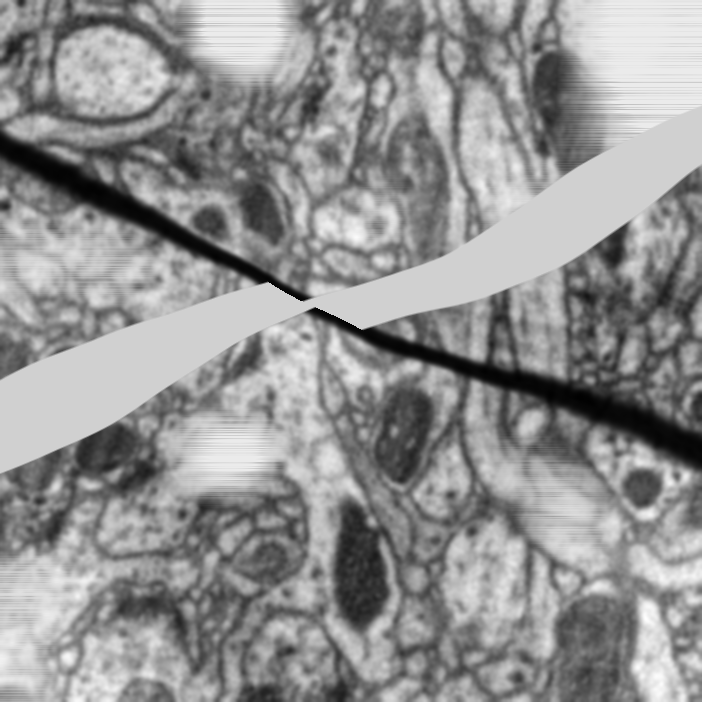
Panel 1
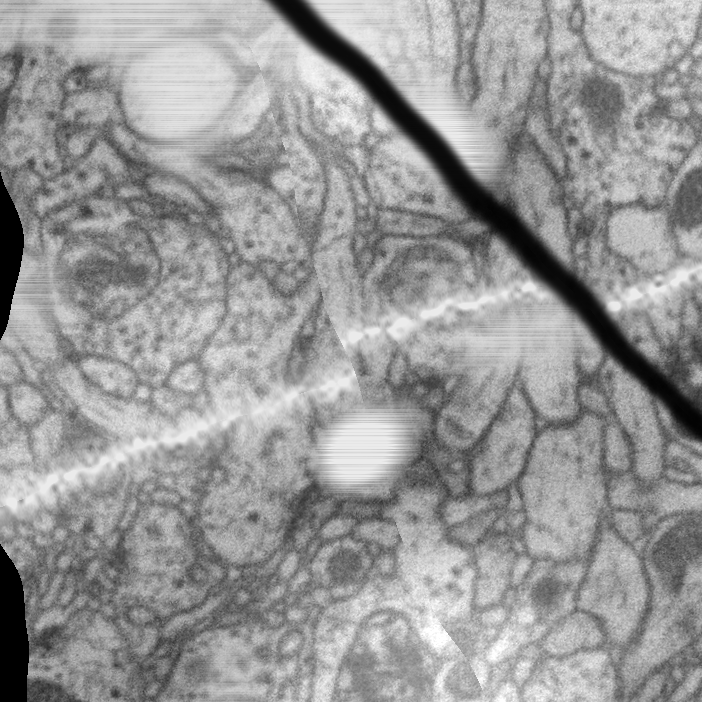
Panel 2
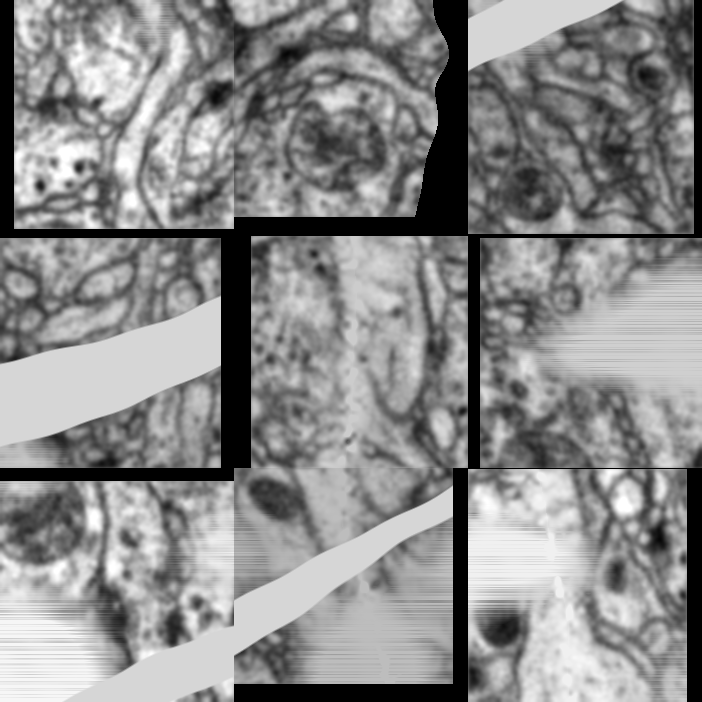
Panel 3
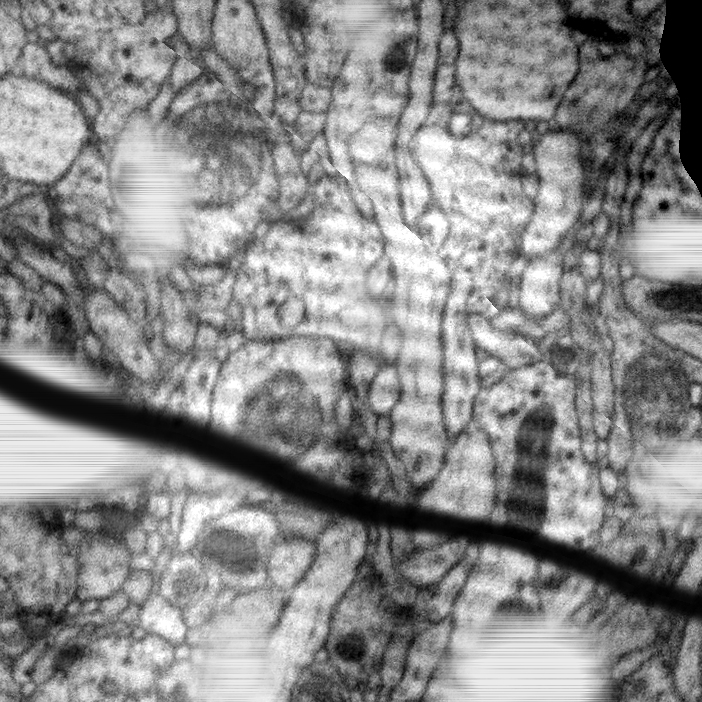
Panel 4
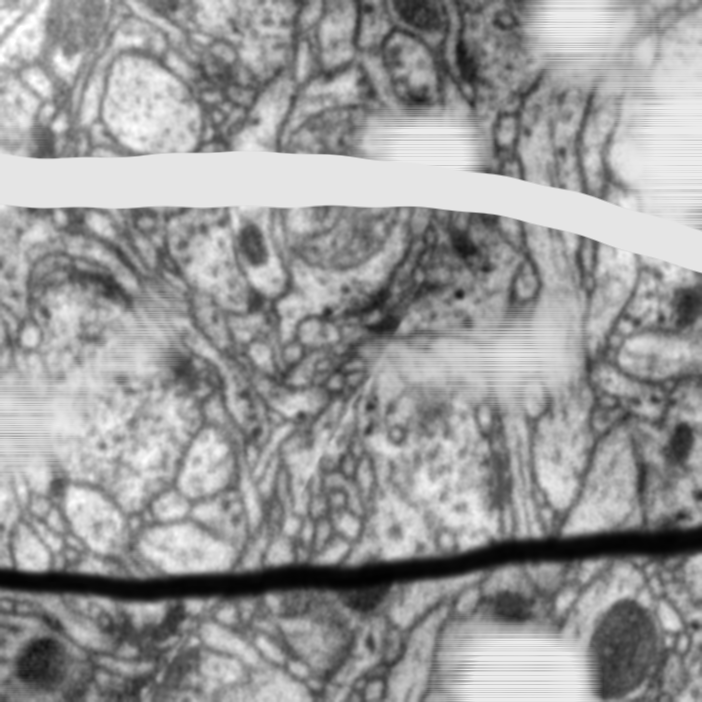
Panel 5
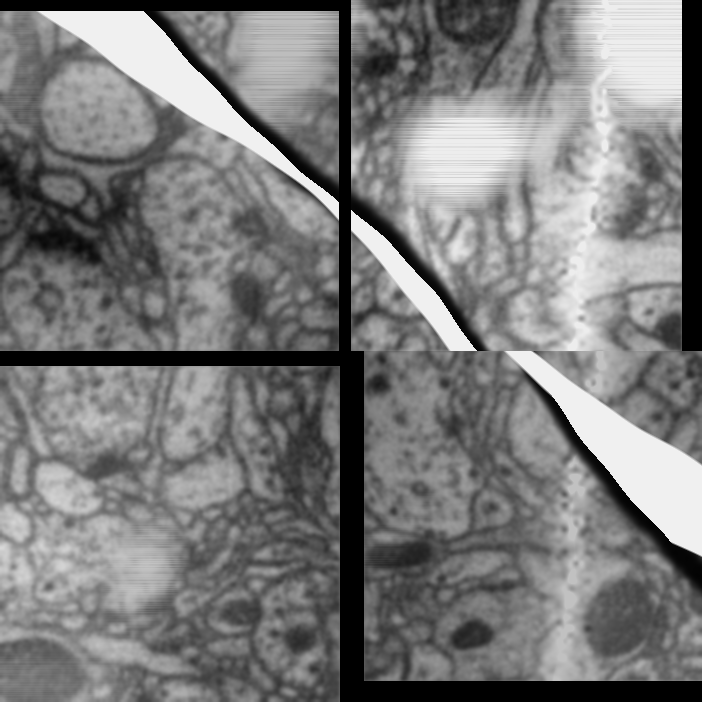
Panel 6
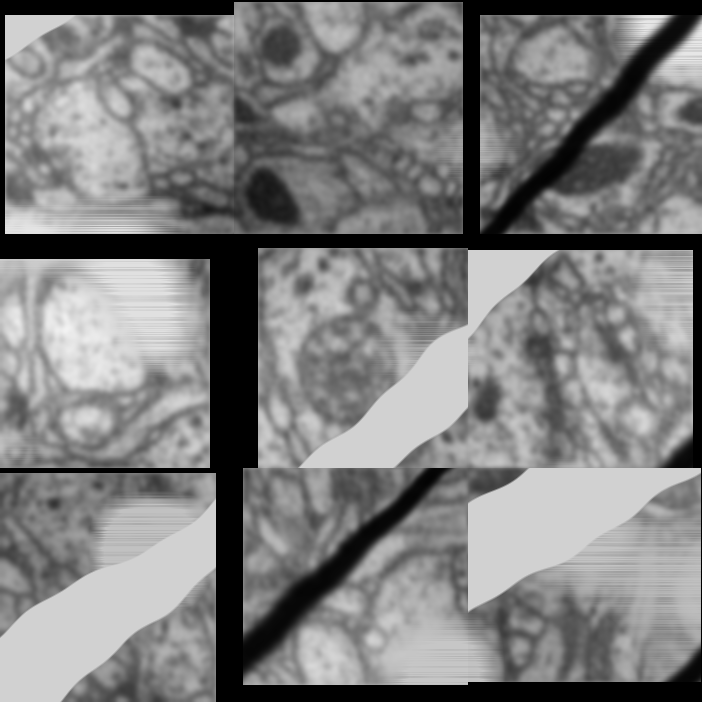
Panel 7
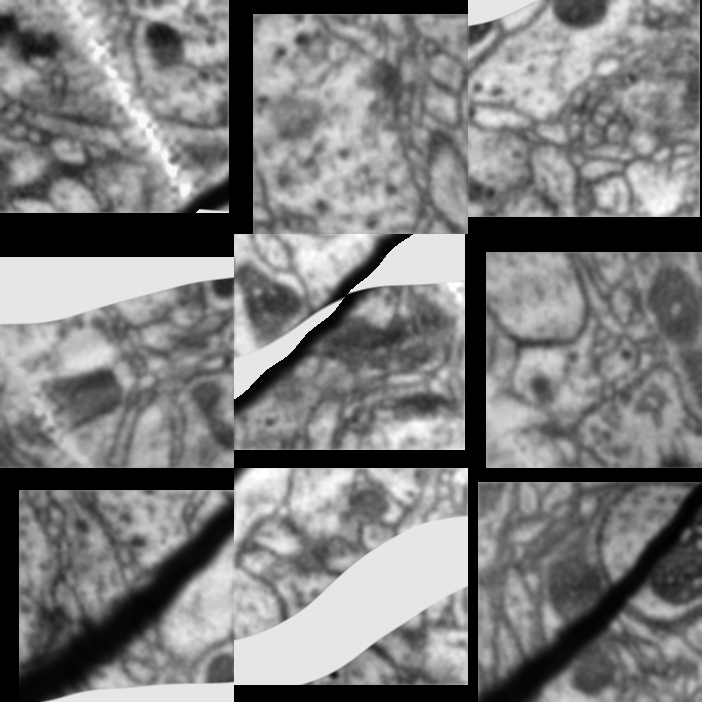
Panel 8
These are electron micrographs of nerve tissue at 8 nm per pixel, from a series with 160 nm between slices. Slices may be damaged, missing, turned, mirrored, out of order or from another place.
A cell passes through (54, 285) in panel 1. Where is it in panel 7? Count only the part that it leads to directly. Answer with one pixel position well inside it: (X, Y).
(158, 66)

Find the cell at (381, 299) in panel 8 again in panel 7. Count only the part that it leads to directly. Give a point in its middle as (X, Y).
(214, 133)

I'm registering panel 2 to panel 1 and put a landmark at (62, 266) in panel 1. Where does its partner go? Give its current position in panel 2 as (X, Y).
(129, 359)

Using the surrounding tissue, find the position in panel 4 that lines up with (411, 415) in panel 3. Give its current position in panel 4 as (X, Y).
(399, 268)

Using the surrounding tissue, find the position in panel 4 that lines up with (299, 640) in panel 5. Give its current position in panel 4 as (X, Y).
(190, 619)

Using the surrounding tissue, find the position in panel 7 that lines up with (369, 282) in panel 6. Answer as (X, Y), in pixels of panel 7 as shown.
(652, 349)

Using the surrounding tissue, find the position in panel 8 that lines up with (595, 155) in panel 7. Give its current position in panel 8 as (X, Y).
(51, 391)

